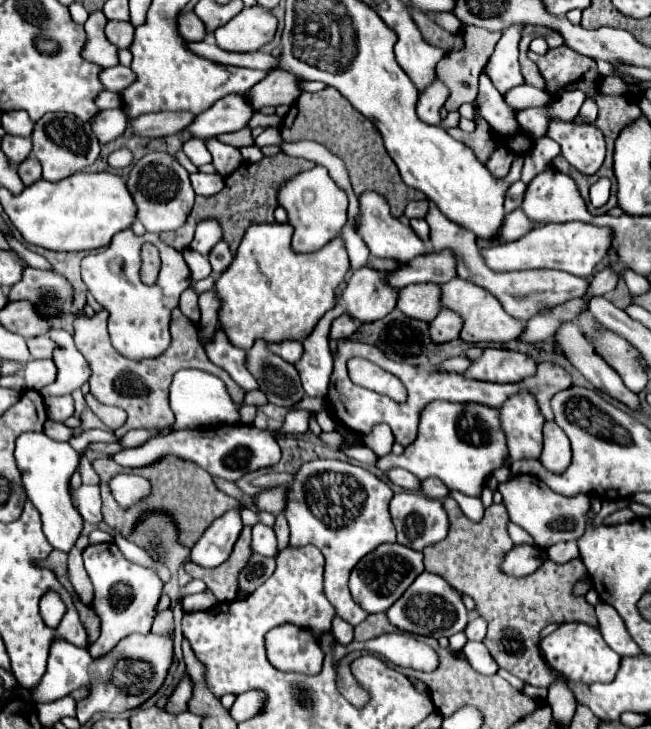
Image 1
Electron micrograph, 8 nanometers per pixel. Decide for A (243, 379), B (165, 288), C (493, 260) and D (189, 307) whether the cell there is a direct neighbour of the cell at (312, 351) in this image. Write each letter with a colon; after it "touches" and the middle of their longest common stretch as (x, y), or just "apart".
A: apart
B: apart
C: apart
D: apart

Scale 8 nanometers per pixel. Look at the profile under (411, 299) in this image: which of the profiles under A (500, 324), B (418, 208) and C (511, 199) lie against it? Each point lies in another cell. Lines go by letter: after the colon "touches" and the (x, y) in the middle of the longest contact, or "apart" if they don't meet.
A: touches (441, 298)
B: apart
C: apart

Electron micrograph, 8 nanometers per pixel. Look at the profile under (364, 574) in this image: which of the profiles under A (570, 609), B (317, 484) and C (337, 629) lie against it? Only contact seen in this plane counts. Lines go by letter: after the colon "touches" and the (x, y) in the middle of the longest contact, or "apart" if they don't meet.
A: touches (423, 560)
B: touches (354, 567)
C: apart

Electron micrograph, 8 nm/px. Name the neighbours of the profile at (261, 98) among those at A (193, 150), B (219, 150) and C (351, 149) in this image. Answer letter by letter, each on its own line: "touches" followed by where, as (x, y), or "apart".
A: apart
B: apart
C: touches (296, 99)

